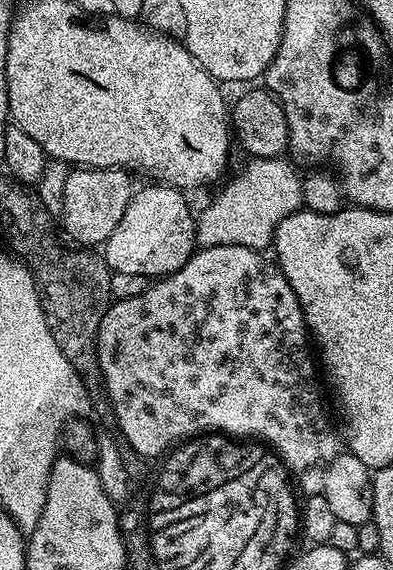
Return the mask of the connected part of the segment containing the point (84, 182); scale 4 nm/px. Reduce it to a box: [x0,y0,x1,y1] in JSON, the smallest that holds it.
[61,167,133,246]

